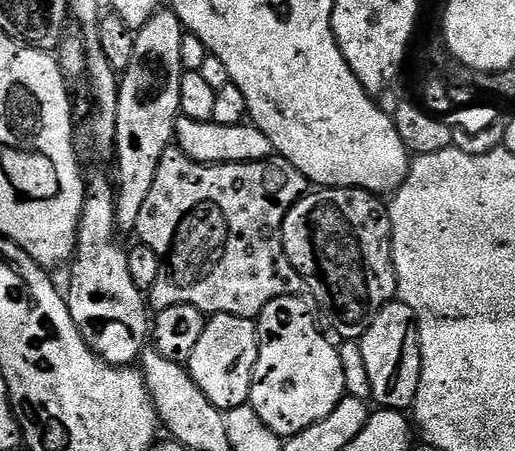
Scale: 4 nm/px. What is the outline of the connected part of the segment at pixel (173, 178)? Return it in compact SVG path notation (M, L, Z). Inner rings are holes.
M177 146L166 148L164 158L160 158L160 166L156 166L156 179L152 181L152 190L148 190L148 199L144 201L144 206L140 206L140 218L136 229L137 239L143 244L152 246L152 250L156 250L156 254L162 260L160 278L156 282L156 286L149 289L148 292L149 303L153 307L155 304L155 309L158 310L168 306L187 304L188 306L196 306L200 311L207 314L223 312L224 314L239 316L245 320L254 320L264 310L264 306L268 306L268 302L272 302L281 296L303 295L307 291L308 281L302 273L294 269L288 254L284 250L282 227L284 226L284 218L290 212L290 208L296 201L302 199L307 191L308 181L306 176L300 174L300 170L296 170L296 166L292 166L292 162L283 160L277 154L271 156L268 160L257 160L256 162L247 162L247 164L201 164L182 152L182 149Z

